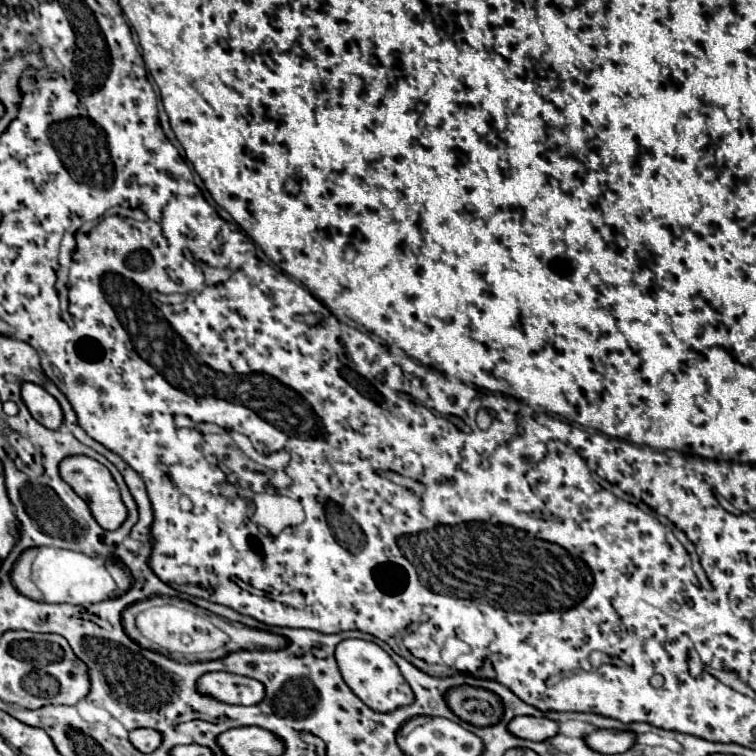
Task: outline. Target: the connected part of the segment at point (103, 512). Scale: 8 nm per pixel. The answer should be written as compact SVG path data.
M69 456L69 458L65 458L59 464L59 472L61 472L63 480L79 496L83 496L83 500L89 502L89 508L91 508L91 512L93 512L93 516L95 516L95 520L99 522L101 528L105 528L105 530L117 530L127 520L127 508L125 508L125 504L121 500L119 486L113 480L111 472L103 464L99 464L97 460L93 460L89 456Z

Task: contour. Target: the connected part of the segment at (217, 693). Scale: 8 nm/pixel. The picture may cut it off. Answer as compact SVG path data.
M209 672L199 680L199 692L207 692L229 704L259 704L265 698L265 686L259 680L235 676L229 672Z

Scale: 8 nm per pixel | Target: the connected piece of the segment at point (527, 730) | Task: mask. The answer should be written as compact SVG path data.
M515 716L515 720L511 720L509 724L509 732L519 738L543 742L559 734L559 722L535 716Z

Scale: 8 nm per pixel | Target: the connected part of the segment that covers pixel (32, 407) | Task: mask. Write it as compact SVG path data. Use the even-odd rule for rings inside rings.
M25 382L21 386L21 398L23 398L25 406L29 408L31 416L45 428L57 430L63 424L65 416L63 416L59 402L49 392L45 392L41 386Z

